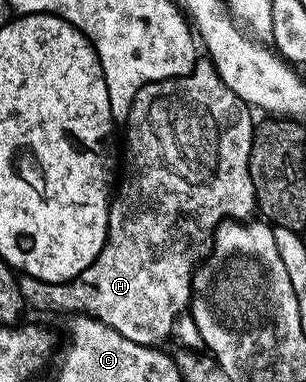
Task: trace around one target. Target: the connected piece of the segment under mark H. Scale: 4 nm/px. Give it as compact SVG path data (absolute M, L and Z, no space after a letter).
M201 57L197 60L196 67L189 75L180 75L174 79L164 79L163 81L155 81L143 85L143 89L139 89L139 93L135 93L135 101L131 105L131 113L128 119L123 124L125 130L125 172L121 175L121 184L116 184L115 194L112 196L109 205L109 232L105 238L103 249L99 253L99 257L95 257L95 261L91 261L91 265L87 265L87 269L83 269L83 273L79 273L74 279L69 280L68 283L44 283L30 275L21 275L18 278L17 284L19 285L19 293L23 293L23 301L26 308L32 309L34 307L37 311L73 311L69 313L80 313L83 315L91 315L93 318L103 321L111 329L115 329L115 333L123 333L123 337L127 337L127 341L135 341L135 345L147 345L148 347L156 347L164 344L164 339L167 340L172 336L172 326L175 325L175 319L187 311L193 298L193 272L197 270L199 264L204 260L212 242L213 232L219 223L226 221L245 221L250 218L249 214L254 214L257 211L257 198L255 197L255 185L251 181L251 173L249 172L249 158L251 157L251 141L253 140L253 128L255 126L255 118L253 119L254 112L251 110L248 103L245 103L235 93L231 93L231 89L227 89L225 82L219 77L219 73L213 67L213 62L208 57Z

